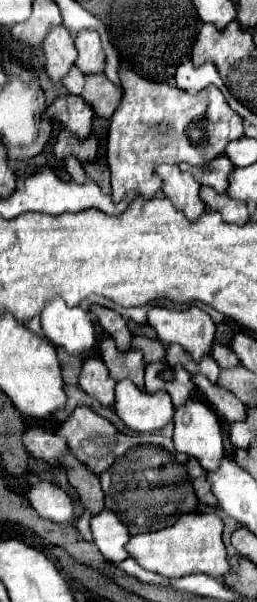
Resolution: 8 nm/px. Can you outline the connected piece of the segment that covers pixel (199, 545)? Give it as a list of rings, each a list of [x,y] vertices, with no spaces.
[[[187,514],[181,516],[171,528],[139,534],[127,542],[127,552],[145,570],[157,572],[165,578],[183,578],[189,574],[207,574],[213,578],[223,578],[229,572],[225,544],[221,540],[223,522],[215,514]]]

